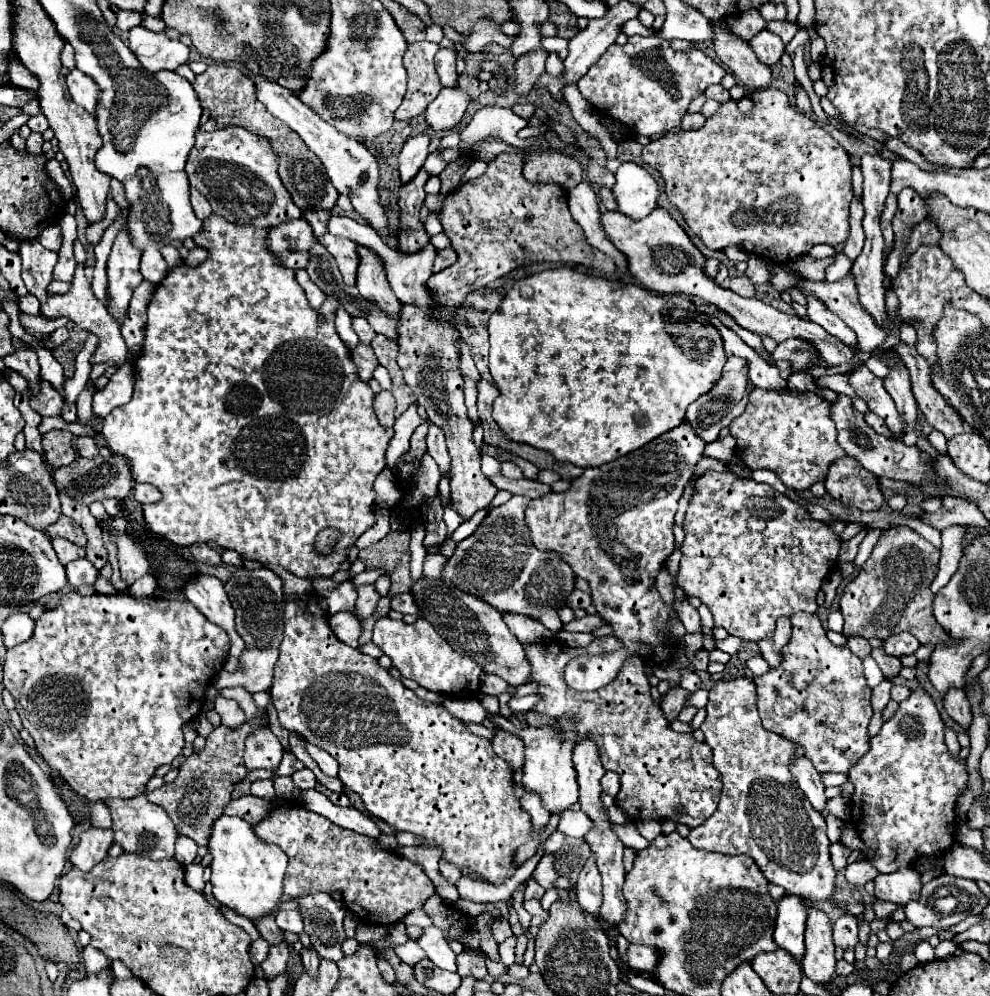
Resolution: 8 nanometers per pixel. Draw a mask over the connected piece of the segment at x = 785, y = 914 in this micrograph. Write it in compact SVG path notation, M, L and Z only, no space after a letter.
M785 895L777 903L775 921L775 943L785 949L795 961L803 959L803 931L805 931L807 911L803 911L803 899L795 895Z

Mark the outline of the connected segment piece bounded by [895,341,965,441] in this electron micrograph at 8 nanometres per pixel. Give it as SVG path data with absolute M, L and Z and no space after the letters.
M899 341L895 345L895 351L903 359L903 363L907 363L913 383L913 395L917 399L919 409L931 423L931 427L941 431L947 437L947 441L953 439L955 435L965 433L965 425L959 419L959 415L947 405L943 395L939 395L931 385L931 369L927 367L927 361L917 353L917 349L913 345L905 345L903 341Z

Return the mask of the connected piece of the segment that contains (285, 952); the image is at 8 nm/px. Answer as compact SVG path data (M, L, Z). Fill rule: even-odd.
M287 941L271 945L267 959L261 963L261 967L265 971L265 979L271 979L271 977L275 977L279 973L285 973L287 959L289 959L289 945L287 945Z

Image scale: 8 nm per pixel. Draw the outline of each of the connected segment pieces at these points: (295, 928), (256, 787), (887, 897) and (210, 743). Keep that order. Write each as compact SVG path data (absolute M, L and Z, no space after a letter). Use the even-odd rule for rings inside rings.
M277 911L277 925L283 931L301 933L303 931L303 919L299 911Z
M263 779L263 781L255 781L251 783L251 793L255 797L261 797L261 799L275 799L275 789L273 789L273 781L271 779Z
M911 869L877 875L875 877L875 895L877 895L877 899L883 899L883 901L907 905L909 901L919 899L919 891L921 891L919 877L921 877L919 871L911 871Z
M267 715L247 719L243 725L239 725L239 729L229 729L225 725L215 727L207 735L205 749L195 751L185 759L173 783L165 783L153 793L147 793L151 803L161 805L169 813L177 831L193 839L197 845L207 845L207 831L211 829L211 821L215 821L223 813L223 807L231 801L233 787L241 783L241 779L245 779L247 775L247 767L243 763L245 741L259 727L267 727Z

